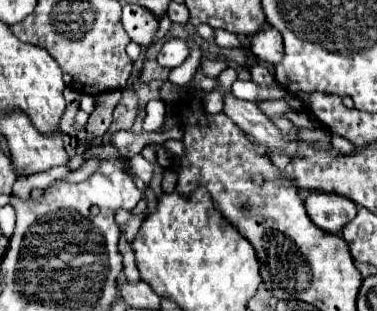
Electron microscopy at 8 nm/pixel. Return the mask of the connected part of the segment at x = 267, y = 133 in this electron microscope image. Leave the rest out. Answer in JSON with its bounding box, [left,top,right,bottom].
[223,93,297,155]

